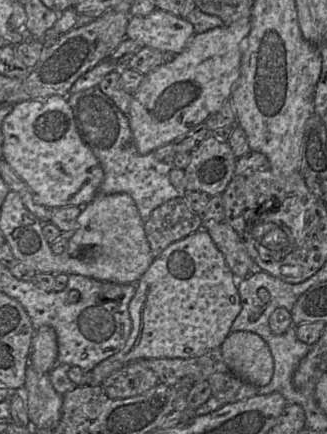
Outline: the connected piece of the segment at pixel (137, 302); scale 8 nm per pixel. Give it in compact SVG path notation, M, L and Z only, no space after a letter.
M201 228L170 244L160 256L154 259L137 282L136 293L128 306L132 330L125 346L116 354L97 364L91 373L85 372L83 385L101 385L112 372L132 361L150 358L187 359L220 348L231 333L232 323L242 308L238 286L239 277L233 275L224 255L217 248L206 229Z

